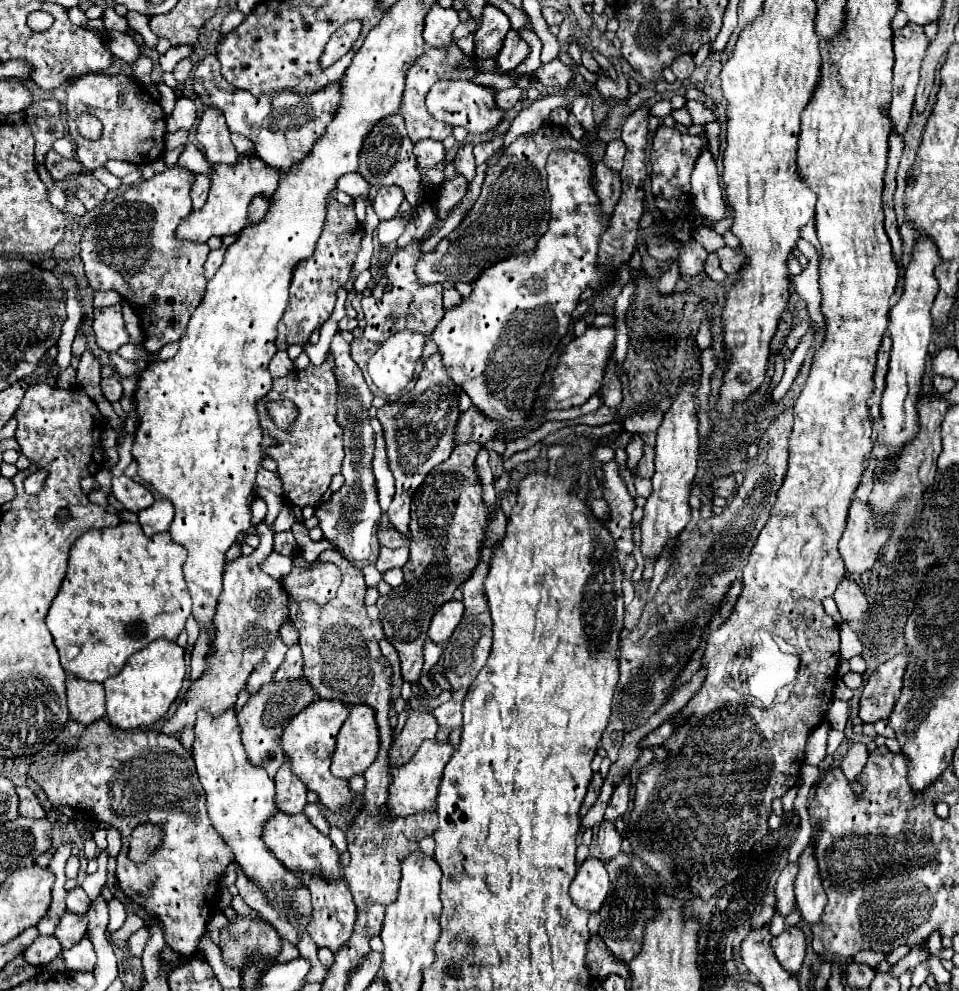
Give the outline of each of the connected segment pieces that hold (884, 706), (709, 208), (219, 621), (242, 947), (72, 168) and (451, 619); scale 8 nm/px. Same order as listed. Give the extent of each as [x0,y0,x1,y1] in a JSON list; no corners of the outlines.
[[858,652,906,722],[690,146,726,220],[160,542,288,738],[222,918,280,970],[46,150,84,182],[428,600,464,644]]

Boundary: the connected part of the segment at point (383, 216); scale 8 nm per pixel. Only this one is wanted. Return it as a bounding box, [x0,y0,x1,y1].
[372,186,406,220]

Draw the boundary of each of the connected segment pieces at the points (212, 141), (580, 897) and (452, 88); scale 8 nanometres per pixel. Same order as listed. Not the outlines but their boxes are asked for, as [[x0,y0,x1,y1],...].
[[196,108,238,164],[570,856,608,912],[426,80,506,134]]

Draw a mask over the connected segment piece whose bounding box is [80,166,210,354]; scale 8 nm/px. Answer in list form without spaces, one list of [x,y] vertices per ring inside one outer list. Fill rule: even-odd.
[[[176,166],[138,182],[106,202],[82,236],[80,256],[90,286],[94,290],[116,290],[130,306],[136,306],[134,310],[144,318],[144,346],[154,354],[184,334],[190,314],[206,292],[202,266],[210,252],[208,244],[182,244],[174,236],[180,218],[192,210],[192,178],[194,172]]]

